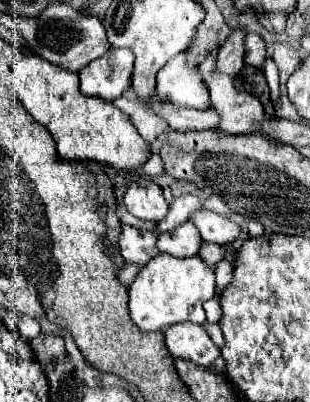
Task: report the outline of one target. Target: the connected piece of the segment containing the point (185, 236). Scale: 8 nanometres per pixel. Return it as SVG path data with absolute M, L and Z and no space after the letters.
M192 221L182 223L174 231L162 233L158 239L158 251L164 251L164 253L176 255L176 257L198 255L200 245L202 245L202 237Z

